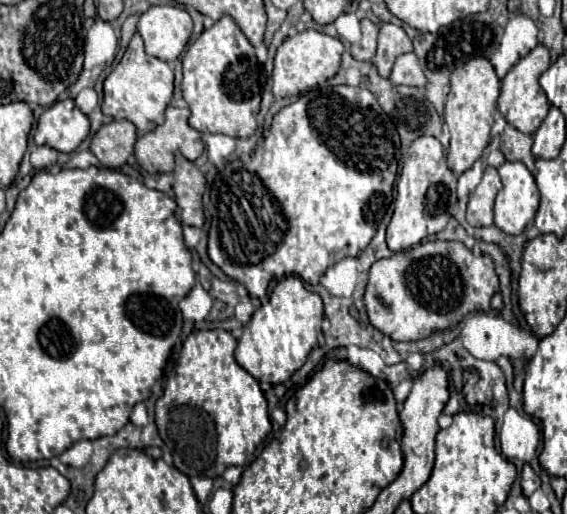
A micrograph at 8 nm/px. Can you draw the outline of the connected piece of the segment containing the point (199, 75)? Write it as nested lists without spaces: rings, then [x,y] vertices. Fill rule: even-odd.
[[[223,16],[187,48],[183,56],[183,98],[191,110],[189,124],[199,132],[249,138],[257,130],[261,102],[259,60],[255,48],[233,22]]]

